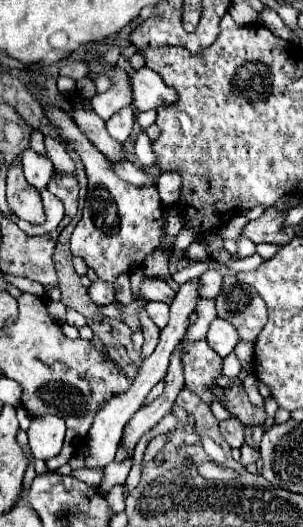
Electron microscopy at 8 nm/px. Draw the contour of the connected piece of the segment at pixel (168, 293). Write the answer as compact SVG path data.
M142 278L142 282L140 282L140 298L146 302L148 300L160 300L160 302L172 304L174 296L176 296L176 292L164 280Z

